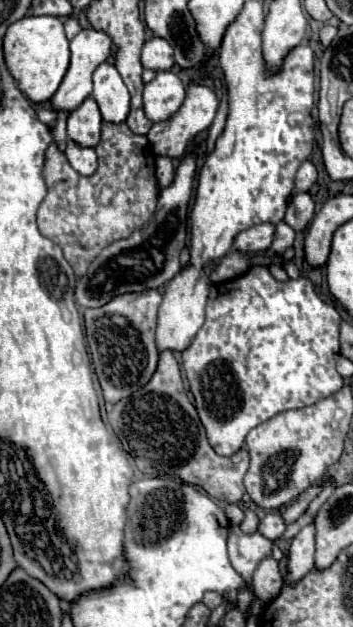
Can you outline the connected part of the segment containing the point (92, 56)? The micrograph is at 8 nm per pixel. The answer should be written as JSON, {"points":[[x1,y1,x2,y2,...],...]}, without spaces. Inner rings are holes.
{"points":[[93,27,89,29,83,29,81,33,77,33,73,39,71,39,71,65,63,77,63,83,59,85,57,93,53,95,51,103,53,103,53,109,59,111,59,109,65,109,65,111,73,111,77,109,89,95,91,95,91,89,93,89,93,81,91,81,91,75,93,71,105,63,111,55,111,49,113,49,113,41,107,33,103,31,97,31]]}

